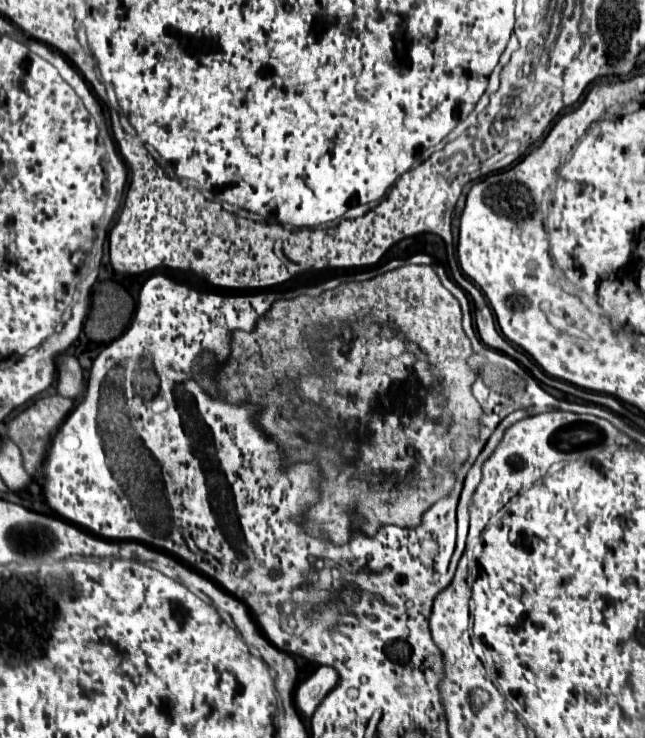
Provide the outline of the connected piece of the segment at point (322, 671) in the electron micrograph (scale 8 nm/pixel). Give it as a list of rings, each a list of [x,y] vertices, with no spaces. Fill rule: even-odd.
[[[320,666],[310,678],[306,678],[294,694],[294,704],[298,712],[306,718],[310,718],[316,710],[316,706],[322,702],[322,698],[336,686],[336,670],[330,666]]]

